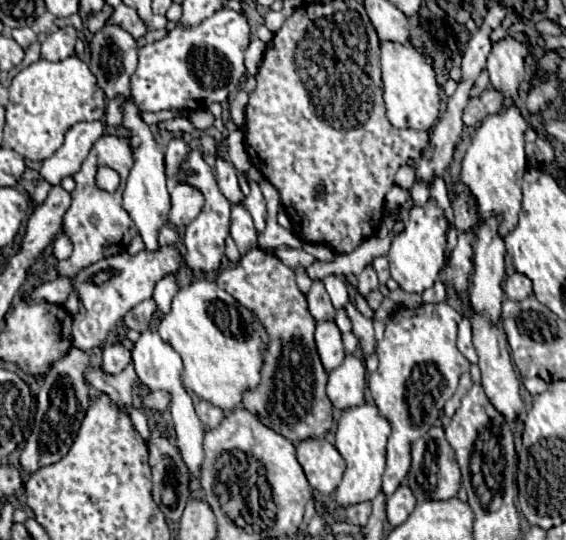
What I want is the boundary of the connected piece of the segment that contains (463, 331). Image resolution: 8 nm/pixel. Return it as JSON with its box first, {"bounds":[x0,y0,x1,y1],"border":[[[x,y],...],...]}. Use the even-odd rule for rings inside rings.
{"bounds":[457,316,477,362],"border":[[[465,316],[459,324],[459,334],[457,334],[457,348],[459,352],[469,360],[469,362],[477,362],[477,354],[475,354],[475,348],[471,344],[471,324],[469,324],[469,318]]]}

